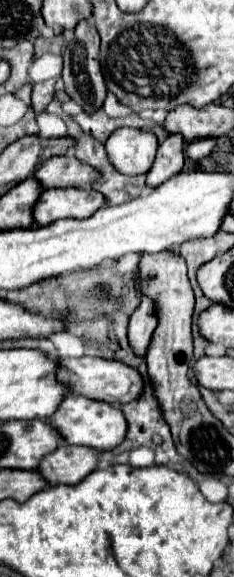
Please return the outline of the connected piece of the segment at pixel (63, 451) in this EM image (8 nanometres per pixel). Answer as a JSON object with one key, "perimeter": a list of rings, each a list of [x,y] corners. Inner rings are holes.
{"perimeter":[[[60,444],[58,450],[44,456],[38,464],[38,474],[48,482],[48,486],[58,484],[78,484],[92,470],[96,470],[96,454],[90,448]]]}

